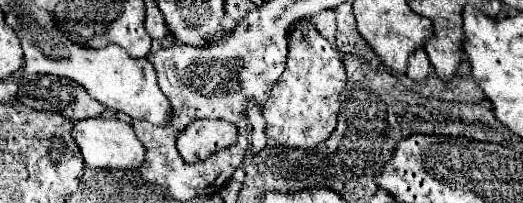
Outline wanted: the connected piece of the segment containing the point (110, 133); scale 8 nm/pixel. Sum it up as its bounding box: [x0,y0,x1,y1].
[72,119,144,169]

